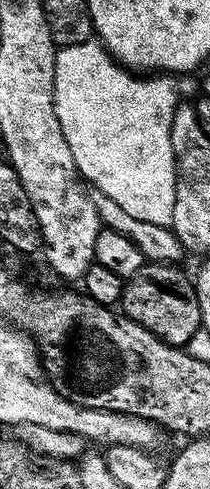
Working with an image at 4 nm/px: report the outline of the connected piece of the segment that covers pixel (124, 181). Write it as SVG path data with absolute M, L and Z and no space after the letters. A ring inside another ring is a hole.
M96 39L83 42L79 46L67 46L57 49L55 58L55 90L53 91L53 101L55 102L55 114L59 118L59 126L63 126L63 138L67 138L67 146L71 146L71 158L75 158L75 166L82 177L96 191L101 192L107 198L117 202L123 210L127 210L134 218L139 218L142 222L153 222L161 225L172 225L173 211L175 210L175 190L177 189L177 163L173 157L173 147L171 146L171 122L179 103L177 88L172 84L170 77L165 74L153 74L146 78L141 74L134 74L130 69L120 65L110 56L105 45Z

